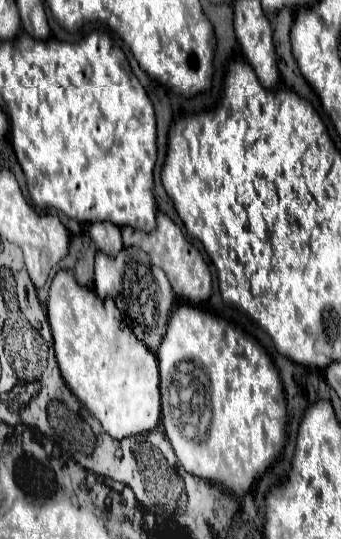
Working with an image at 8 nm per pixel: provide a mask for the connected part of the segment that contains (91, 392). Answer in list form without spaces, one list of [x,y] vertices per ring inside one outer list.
[[[59,270],[53,278],[49,298],[49,324],[55,342],[55,356],[59,362],[61,376],[73,394],[89,408],[89,412],[101,422],[103,430],[123,440],[127,436],[145,434],[159,424],[161,418],[161,392],[159,392],[159,362],[153,352],[149,352],[143,342],[125,326],[125,320],[115,306],[113,298],[101,300],[91,288],[85,288],[77,282],[75,274],[69,270]]]

